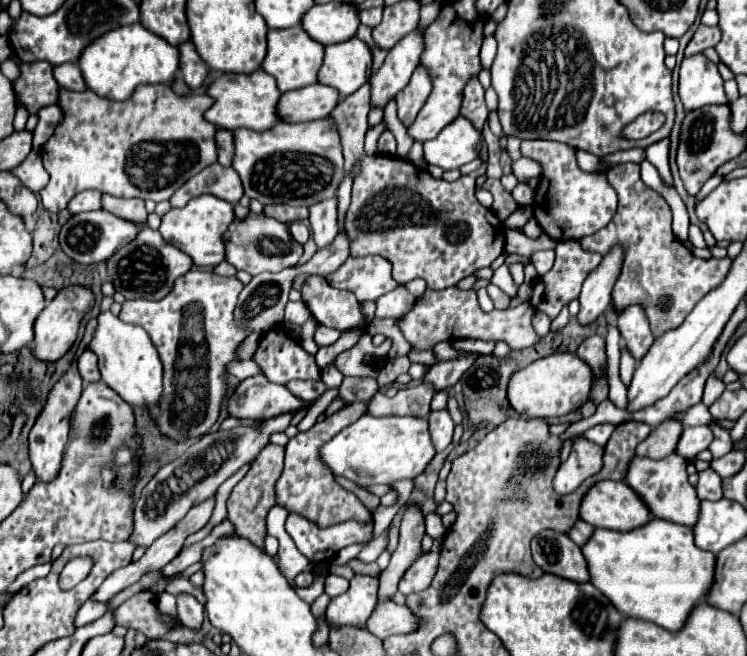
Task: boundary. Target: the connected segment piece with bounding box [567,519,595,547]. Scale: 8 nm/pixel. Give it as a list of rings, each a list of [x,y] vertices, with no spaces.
[[[579,519],[579,521],[575,523],[575,527],[573,527],[567,535],[569,535],[569,537],[571,537],[579,547],[581,547],[581,545],[585,545],[585,543],[591,539],[593,531],[595,531],[593,525],[589,525],[589,523],[585,523],[585,521]]]

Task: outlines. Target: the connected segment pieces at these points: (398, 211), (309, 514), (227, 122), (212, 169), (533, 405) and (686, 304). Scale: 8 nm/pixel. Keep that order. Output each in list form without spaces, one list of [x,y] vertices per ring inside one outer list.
[[[367,81],[359,91],[343,97],[343,103],[339,103],[331,115],[341,129],[345,175],[352,171],[356,162],[361,165],[361,173],[353,181],[351,207],[345,215],[351,257],[381,255],[393,265],[393,279],[397,283],[421,277],[427,281],[429,289],[451,287],[477,269],[489,267],[491,261],[503,253],[505,233],[503,221],[475,197],[475,179],[485,173],[487,167],[487,147],[481,151],[481,159],[485,161],[481,169],[447,183],[401,157],[379,153],[367,157],[364,139],[369,111],[370,85]]]
[[[351,403],[345,405],[341,411],[333,413],[331,417],[327,417],[321,423],[315,423],[309,431],[301,431],[295,437],[289,439],[287,447],[285,447],[285,469],[279,477],[279,481],[275,483],[275,495],[277,495],[277,505],[285,507],[289,513],[299,513],[305,519],[311,519],[313,523],[317,523],[319,527],[331,527],[343,521],[359,521],[359,523],[371,523],[373,515],[371,511],[349,491],[345,491],[331,475],[329,469],[325,469],[319,463],[319,453],[317,449],[327,443],[331,437],[335,437],[343,427],[347,427],[347,423],[357,421],[363,413],[365,413],[365,405],[367,403]]]
[[[257,69],[249,75],[241,75],[241,73],[227,73],[219,79],[215,79],[209,85],[207,91],[215,103],[213,107],[205,113],[205,119],[211,121],[213,125],[221,127],[221,129],[241,129],[241,127],[271,127],[279,121],[279,113],[277,113],[277,103],[281,97],[279,87],[275,87],[275,79],[271,79],[271,75],[267,75],[263,69]]]
[[[215,163],[215,165],[205,167],[201,173],[191,177],[183,187],[179,187],[171,195],[169,203],[171,203],[171,207],[183,207],[183,205],[187,205],[189,199],[199,197],[203,193],[209,193],[209,195],[215,195],[229,203],[235,203],[243,197],[241,179],[235,169],[227,169],[227,167],[221,167],[219,163]]]
[[[553,353],[543,359],[537,359],[525,369],[515,371],[515,375],[511,375],[509,379],[507,399],[519,415],[527,415],[533,419],[561,417],[579,409],[589,399],[591,379],[593,375],[589,367],[575,353]]]
[[[623,163],[609,169],[607,181],[615,187],[619,197],[617,213],[599,233],[579,239],[579,245],[585,251],[601,255],[607,255],[613,247],[623,249],[623,271],[613,287],[613,305],[617,311],[631,303],[643,305],[651,333],[661,337],[663,333],[677,329],[711,287],[723,283],[731,269],[731,259],[699,259],[675,239],[671,231],[671,207],[659,193],[641,181],[637,163]]]

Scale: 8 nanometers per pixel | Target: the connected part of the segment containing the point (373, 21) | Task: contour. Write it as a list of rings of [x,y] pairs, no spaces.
[[[367,9],[367,11],[361,11],[359,17],[361,17],[363,25],[375,27],[381,21],[381,13],[383,13],[383,9]]]

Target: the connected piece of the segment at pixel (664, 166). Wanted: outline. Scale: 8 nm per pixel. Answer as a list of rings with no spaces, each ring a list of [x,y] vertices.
[[[663,139],[663,141],[649,145],[645,149],[645,159],[659,169],[665,183],[669,183],[669,185],[673,183],[671,171],[669,171],[669,139]]]

